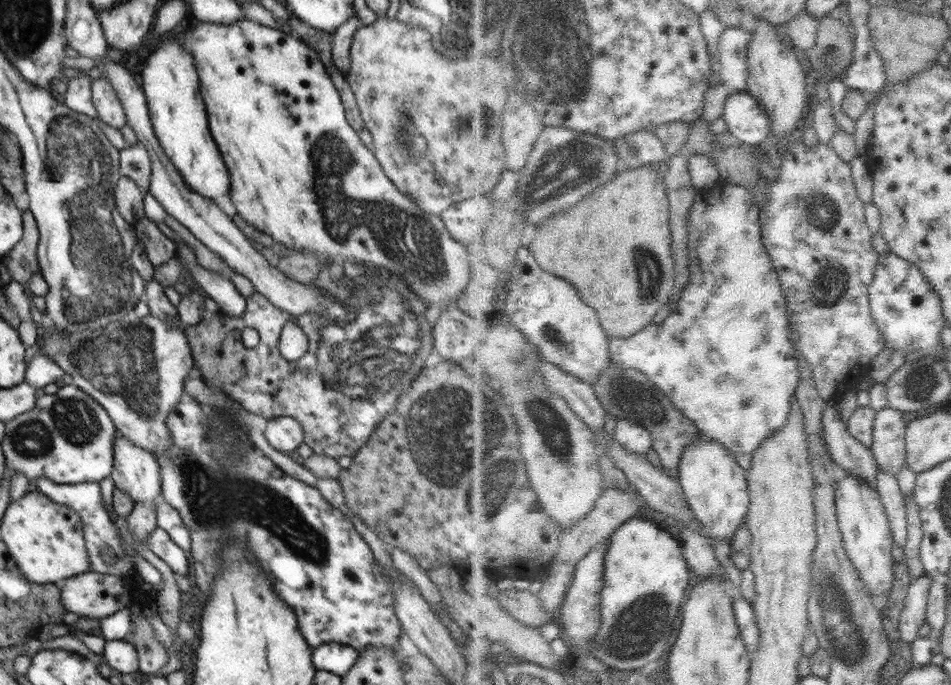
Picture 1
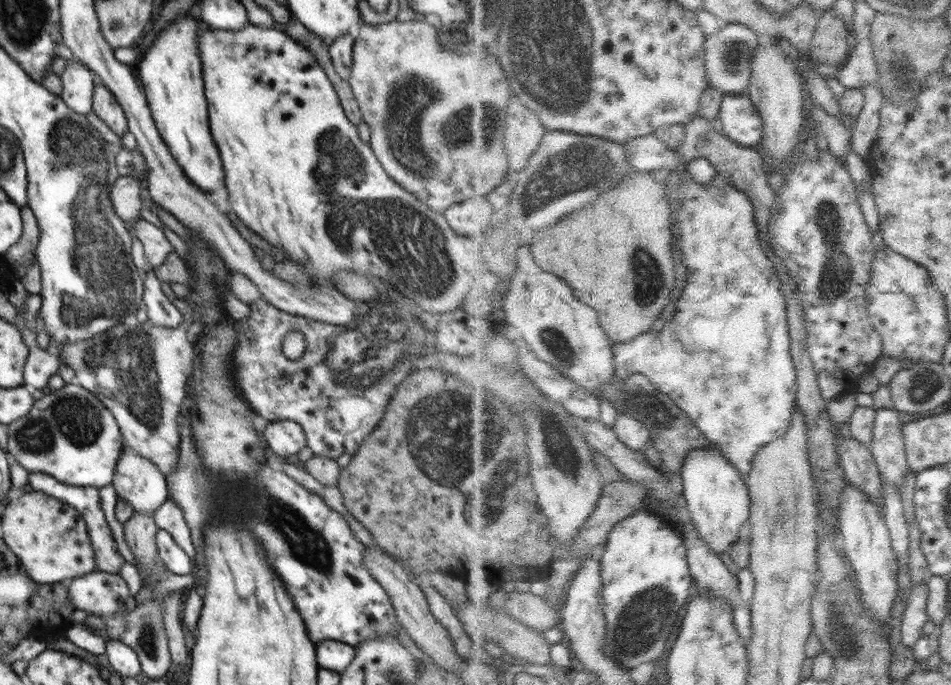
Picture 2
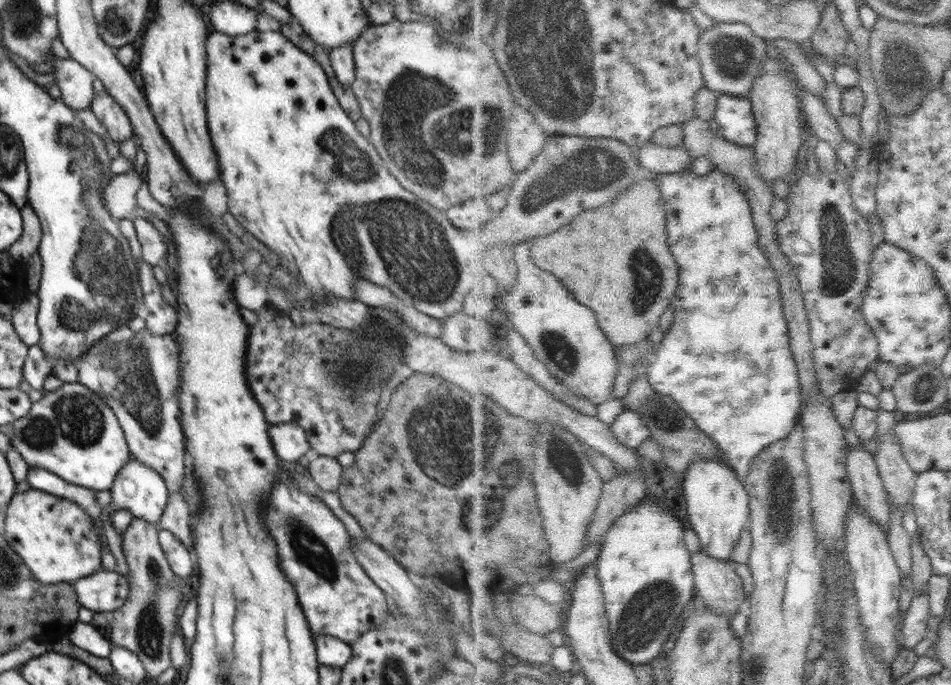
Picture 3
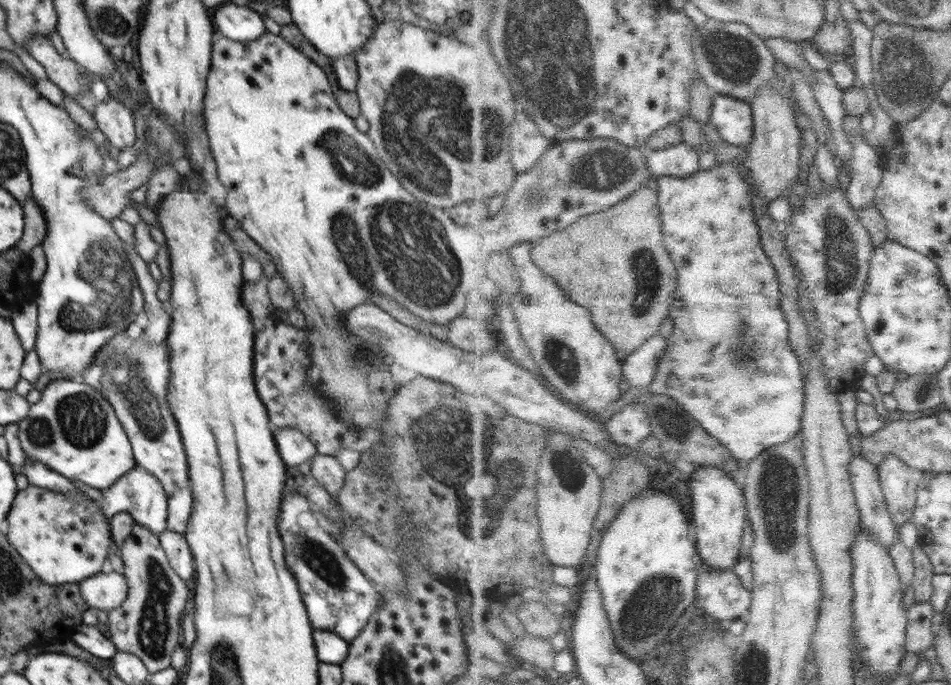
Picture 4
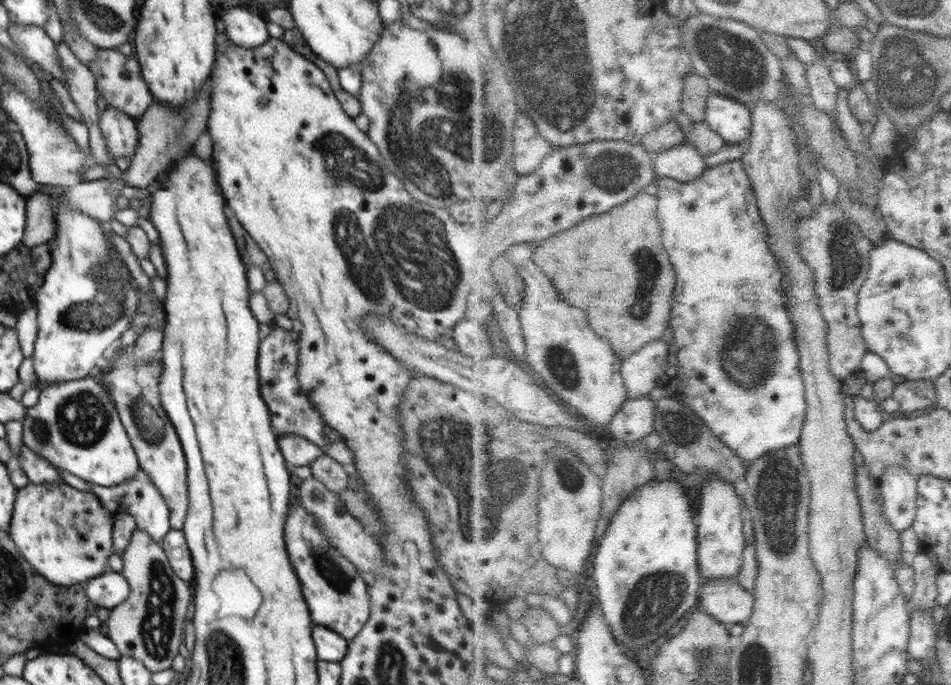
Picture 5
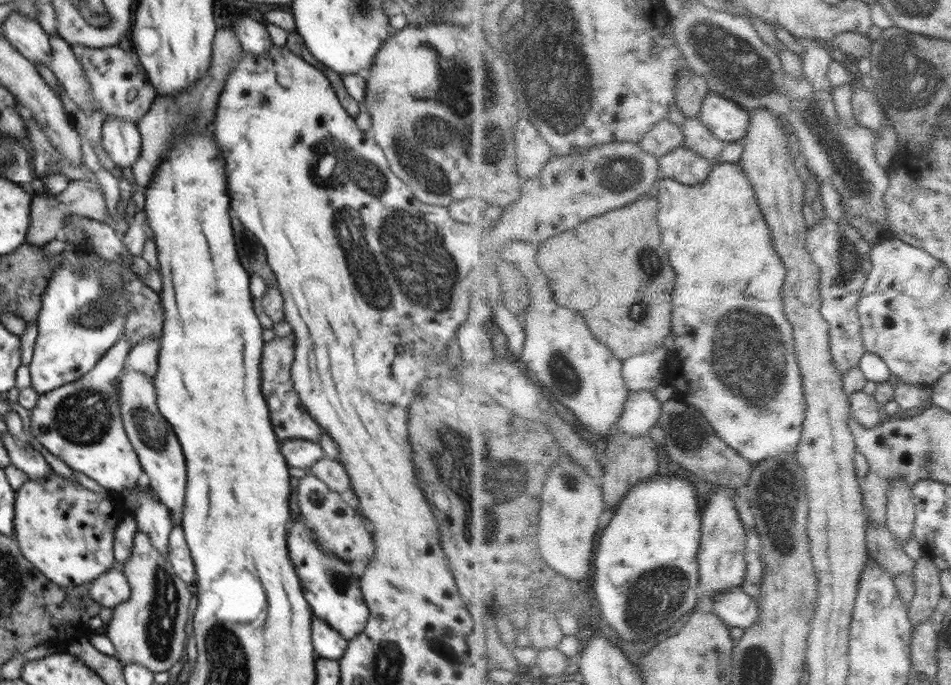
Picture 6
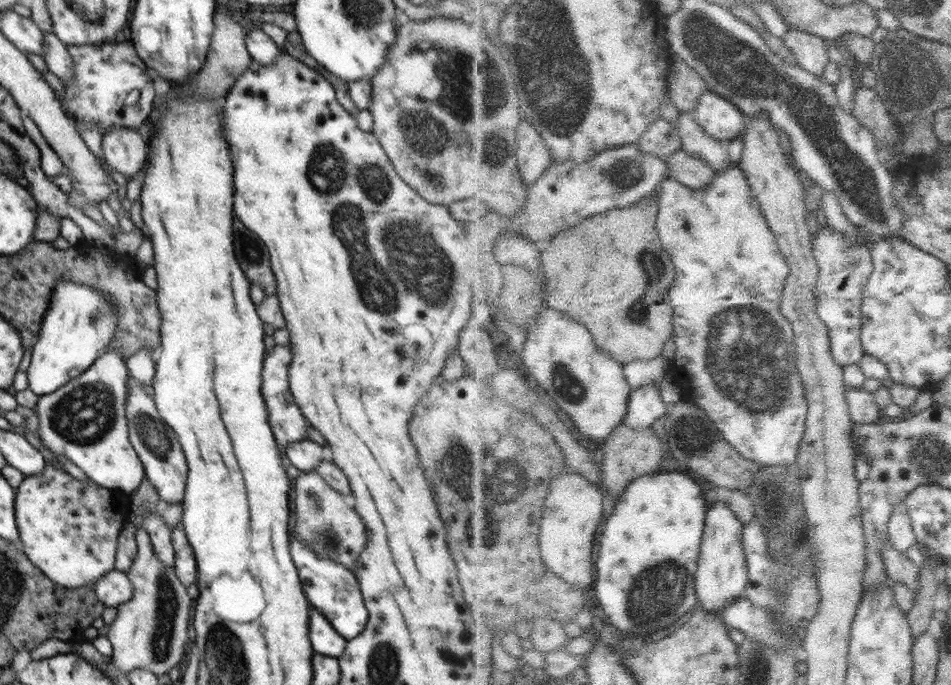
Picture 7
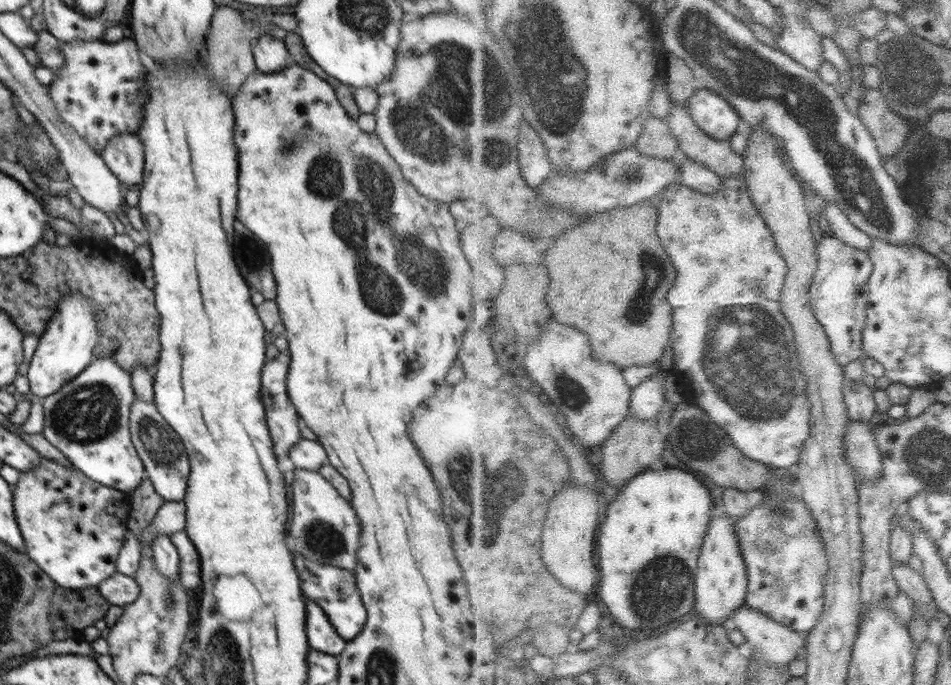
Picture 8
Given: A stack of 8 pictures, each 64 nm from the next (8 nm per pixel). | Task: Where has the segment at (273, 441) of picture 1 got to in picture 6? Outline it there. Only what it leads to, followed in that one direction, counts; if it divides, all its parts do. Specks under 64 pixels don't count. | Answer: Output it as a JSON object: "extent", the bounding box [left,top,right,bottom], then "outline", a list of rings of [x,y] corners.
{"extent":[279,438,323,470],"outline":[[[308,438],[284,440],[280,442],[279,451],[290,468],[305,470],[309,470],[321,460],[323,455],[320,444]]]}

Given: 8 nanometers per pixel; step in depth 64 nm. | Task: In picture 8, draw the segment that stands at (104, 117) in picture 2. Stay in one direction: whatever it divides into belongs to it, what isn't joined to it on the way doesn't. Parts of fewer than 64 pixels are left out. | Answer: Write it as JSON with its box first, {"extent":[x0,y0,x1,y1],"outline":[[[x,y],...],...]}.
{"extent":[100,133,144,191],"outline":[[[120,133],[114,135],[110,142],[106,143],[106,147],[104,147],[104,151],[100,155],[110,172],[113,172],[121,183],[127,185],[127,191],[132,185],[140,185],[143,181],[144,145],[138,134]]]}

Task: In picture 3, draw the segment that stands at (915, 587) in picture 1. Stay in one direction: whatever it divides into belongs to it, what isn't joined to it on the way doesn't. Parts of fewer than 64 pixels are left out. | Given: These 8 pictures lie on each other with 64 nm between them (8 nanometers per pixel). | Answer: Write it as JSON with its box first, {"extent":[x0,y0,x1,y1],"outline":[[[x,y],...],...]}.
{"extent":[903,592,930,650],"outline":[[[916,592],[911,607],[904,617],[903,637],[908,649],[914,650],[922,639],[926,639],[930,617],[929,595]]]}

